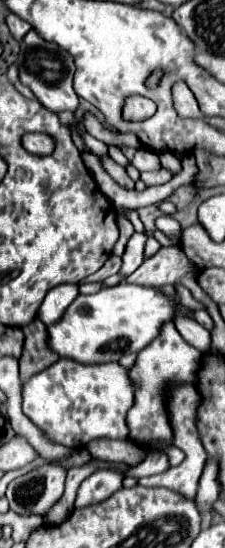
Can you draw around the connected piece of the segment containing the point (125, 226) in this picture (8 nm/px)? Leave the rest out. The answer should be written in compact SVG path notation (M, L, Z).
M118 214L118 228L120 228L120 238L118 238L116 246L114 246L114 254L116 254L116 256L122 256L128 238L134 234L134 226L132 226L132 222L126 218L126 214Z

